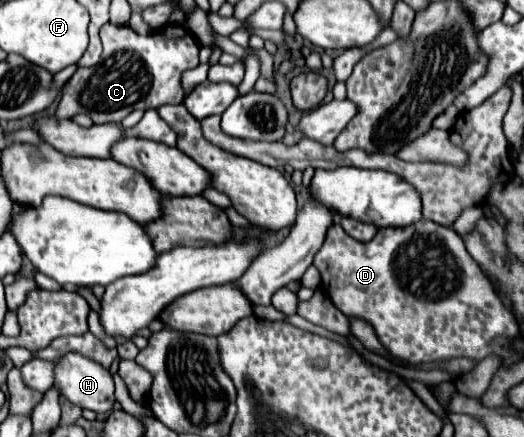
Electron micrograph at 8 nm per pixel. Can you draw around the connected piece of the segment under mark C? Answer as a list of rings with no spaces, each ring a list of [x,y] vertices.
[[[107,22],[101,28],[103,54],[99,64],[91,68],[77,68],[77,72],[69,78],[69,82],[61,90],[61,100],[55,110],[55,118],[73,118],[75,114],[87,114],[95,124],[105,122],[121,122],[133,110],[149,110],[159,108],[163,104],[181,104],[185,94],[181,88],[181,72],[195,68],[199,64],[199,42],[183,25],[169,24],[161,30],[155,30],[147,36],[139,36],[129,26],[115,26]]]

